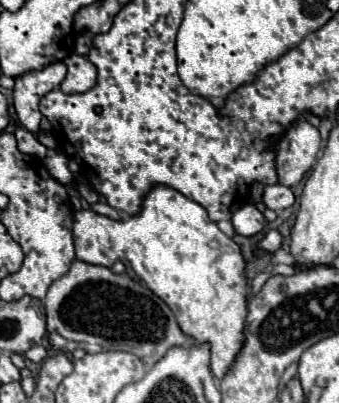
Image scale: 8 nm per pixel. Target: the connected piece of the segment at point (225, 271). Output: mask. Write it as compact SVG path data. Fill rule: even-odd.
M155 186L145 196L141 214L121 222L93 210L75 212L73 240L75 254L83 262L107 268L117 260L131 262L147 288L173 310L181 330L197 344L211 346L211 374L221 380L231 370L245 336L247 268L239 244L207 218L201 204L185 198L175 188Z

